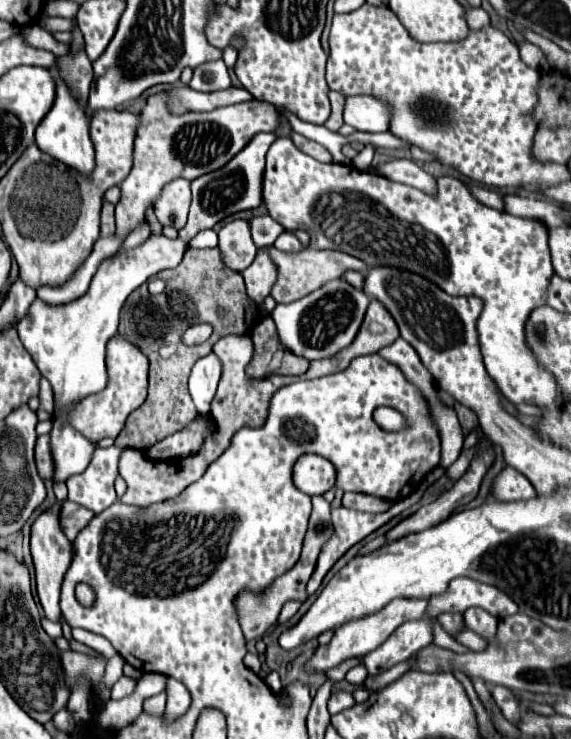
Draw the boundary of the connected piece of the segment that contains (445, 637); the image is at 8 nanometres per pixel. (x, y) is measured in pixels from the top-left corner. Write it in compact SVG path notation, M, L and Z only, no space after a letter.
M438 623L434 625L434 641L440 645L440 647L446 647L446 649L452 649L456 653L466 653L469 651L463 645L460 645L458 641L454 641Z

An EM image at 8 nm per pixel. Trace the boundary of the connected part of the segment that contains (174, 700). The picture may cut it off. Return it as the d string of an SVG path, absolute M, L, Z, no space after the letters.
M168 679L166 683L166 693L168 693L168 703L164 711L166 721L174 721L180 715L184 715L190 707L190 691L176 679Z

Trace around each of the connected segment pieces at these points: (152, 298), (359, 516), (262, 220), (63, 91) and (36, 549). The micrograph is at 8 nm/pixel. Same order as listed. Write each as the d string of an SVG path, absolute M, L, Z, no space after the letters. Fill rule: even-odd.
M216 247L188 249L178 267L166 269L156 277L166 281L164 293L150 295L148 283L138 287L126 299L118 327L118 335L124 339L128 337L128 341L136 345L150 363L148 397L134 413L130 413L122 433L114 441L116 447L130 447L138 451L148 451L156 441L162 441L164 437L186 427L198 415L188 393L188 375L192 365L200 357L208 355L218 339L226 335L246 335L258 321L258 311L246 297L242 275L226 269ZM220 309L224 315L218 315ZM196 323L208 323L214 331L202 345L188 347L182 343L182 333Z
M420 487L420 489L416 489L412 495L408 495L406 499L402 499L402 501L396 501L388 511L384 511L384 513L376 513L376 515L372 515L372 513L362 513L362 511L352 511L352 509L346 509L346 507L338 507L338 509L332 509L332 525L334 525L334 533L330 535L330 539L322 545L322 549L320 549L320 557L318 557L318 563L316 563L316 569L314 569L314 573L312 573L312 577L310 577L310 581L308 581L308 593L312 595L318 587L320 587L320 583L322 583L322 579L324 579L324 575L332 569L332 565L352 547L352 545L356 545L358 541L362 541L364 537L368 537L372 531L376 531L378 527L382 527L384 523L388 523L392 517L396 517L398 513L402 513L404 509L408 509L410 505L414 505L416 501L420 501L420 497L424 495L424 491L426 491L426 487Z
M256 215L248 223L250 223L252 241L258 247L274 245L274 241L278 239L278 235L284 231L284 227L278 221L274 221L270 215Z
M56 65L50 67L50 71L56 79L56 99L54 99L52 109L46 113L46 117L40 121L40 125L36 129L36 143L50 157L78 169L80 173L90 173L94 169L94 147L92 147L92 141L88 135L88 117L86 117L84 109L80 109L76 97L66 87L64 79L58 75Z
M56 503L50 511L40 515L34 525L32 525L32 539L30 539L30 549L32 549L32 559L34 559L34 569L36 569L36 587L38 587L38 597L44 609L44 615L50 621L62 621L62 611L60 611L60 587L64 581L64 575L70 567L72 561L72 543L66 539L58 525L58 509L60 505Z

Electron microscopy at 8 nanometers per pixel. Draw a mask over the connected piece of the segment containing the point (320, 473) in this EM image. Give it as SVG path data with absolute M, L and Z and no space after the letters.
M302 455L292 473L294 485L306 495L324 495L336 483L334 465L320 455Z

